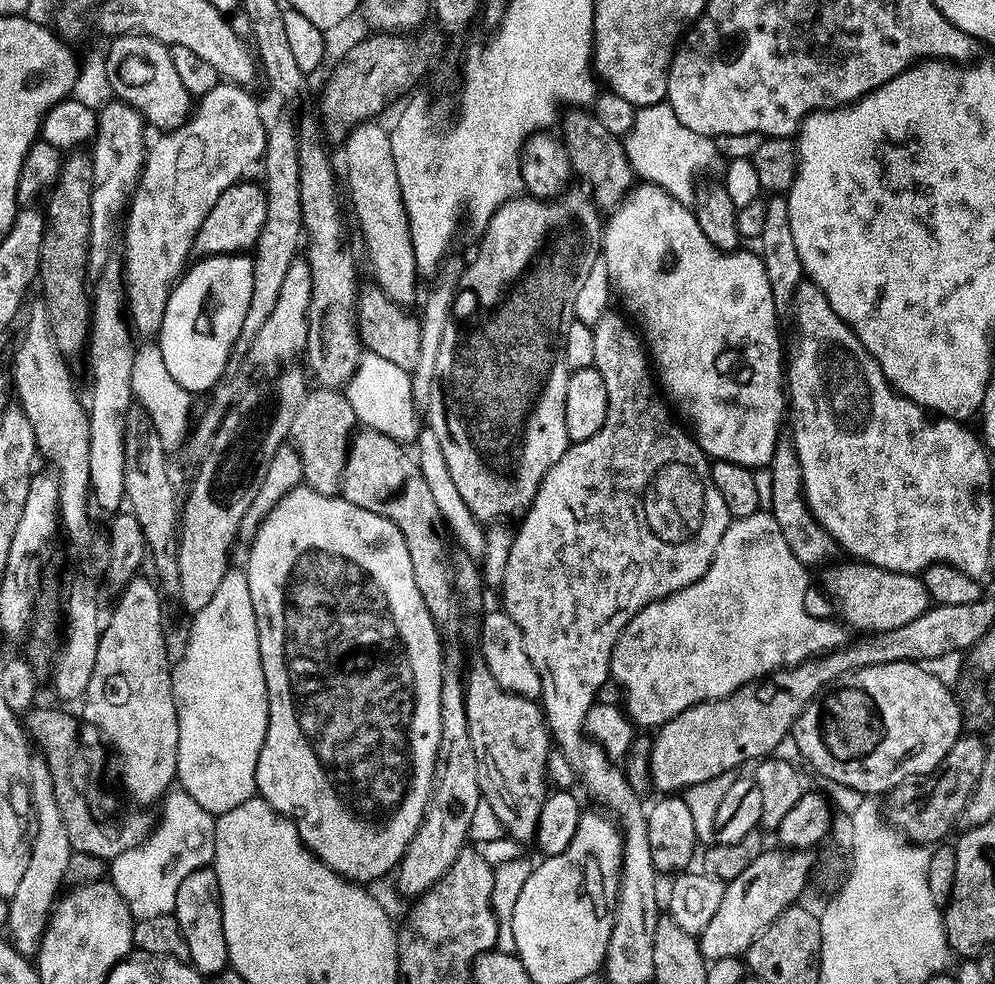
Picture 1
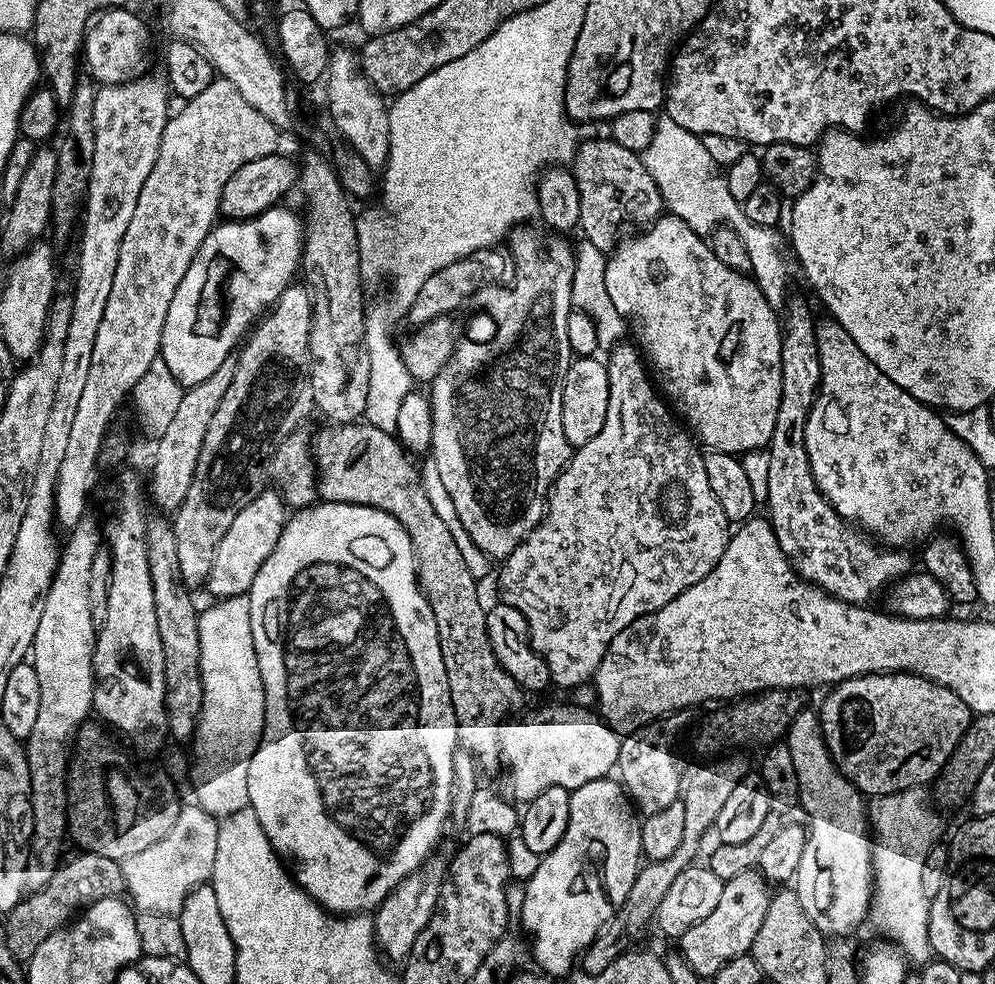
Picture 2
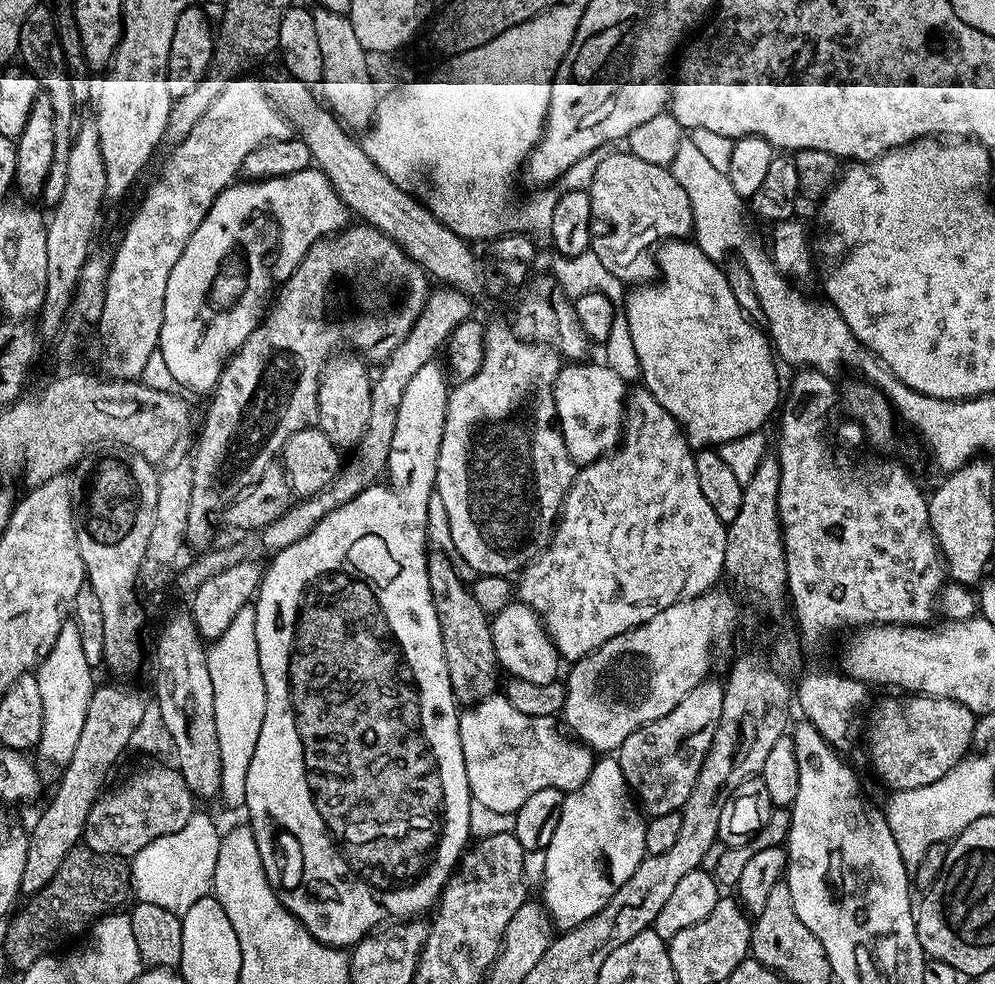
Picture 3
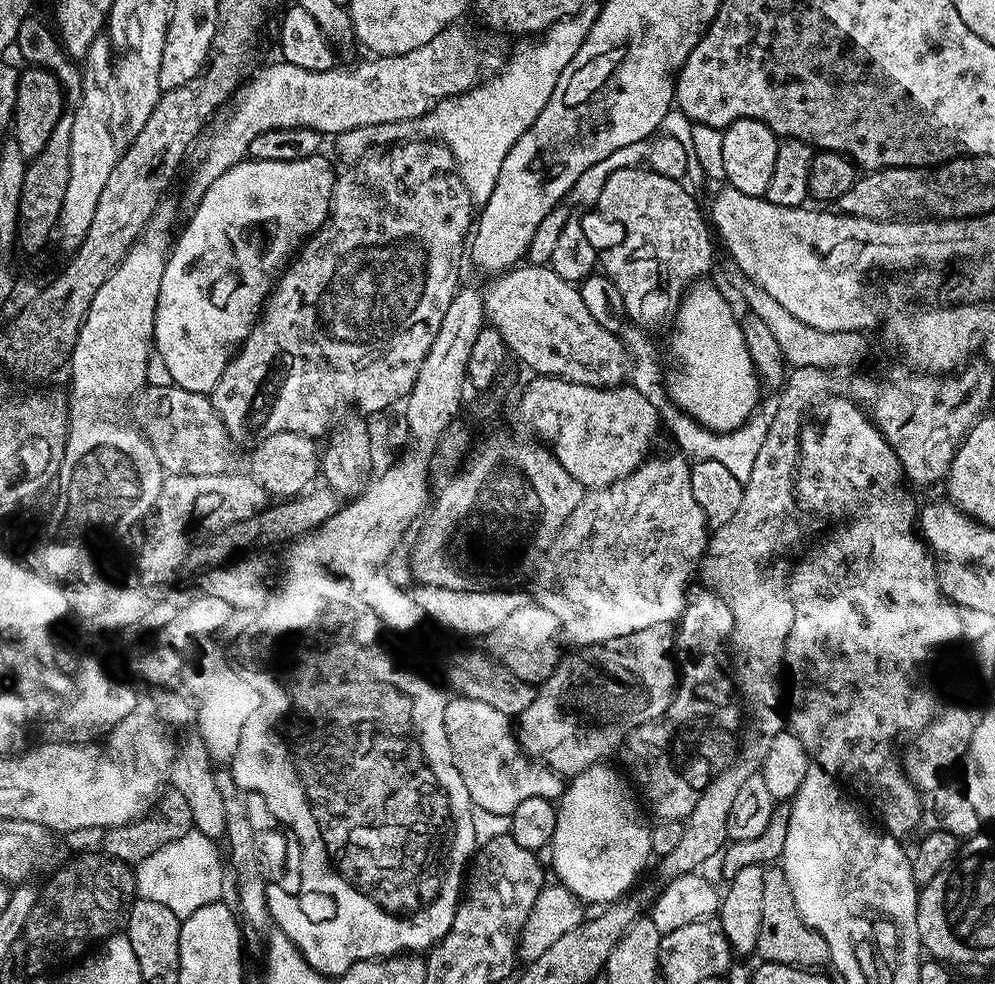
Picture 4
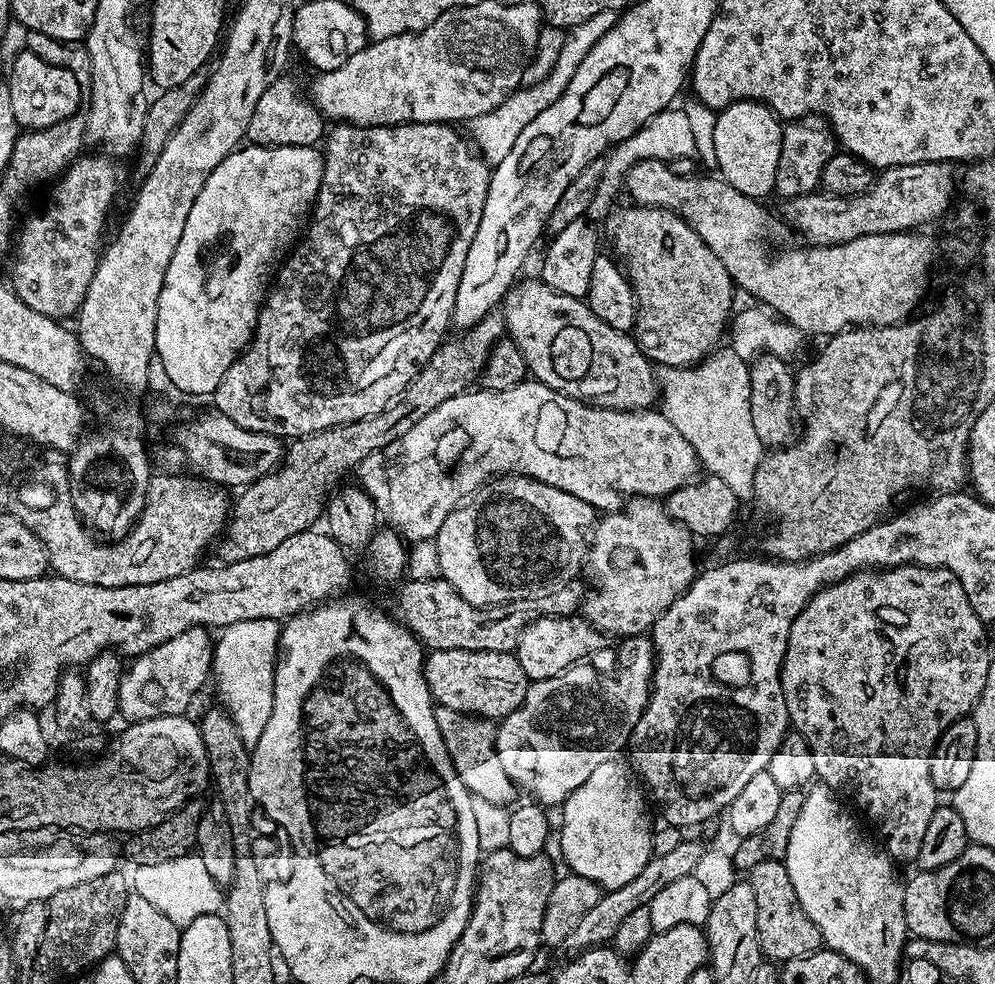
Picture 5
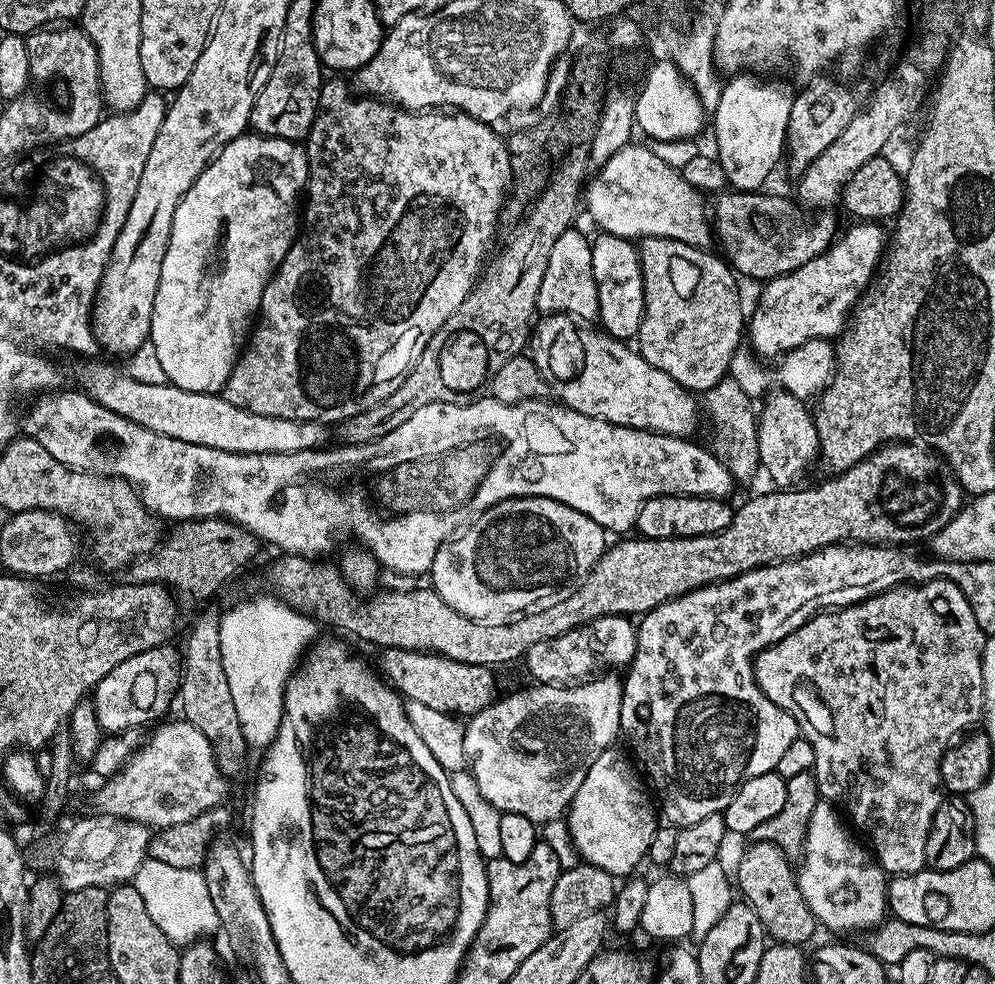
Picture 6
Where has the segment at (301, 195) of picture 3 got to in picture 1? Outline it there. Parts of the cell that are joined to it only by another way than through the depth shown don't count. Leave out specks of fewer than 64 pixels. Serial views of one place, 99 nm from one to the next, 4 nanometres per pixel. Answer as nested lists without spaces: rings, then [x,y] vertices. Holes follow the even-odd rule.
[[[248,254],[205,256],[195,262],[176,281],[166,302],[158,343],[170,378],[187,392],[199,394],[219,385],[220,375],[228,368],[232,347],[242,330],[242,318],[250,310],[254,270]]]

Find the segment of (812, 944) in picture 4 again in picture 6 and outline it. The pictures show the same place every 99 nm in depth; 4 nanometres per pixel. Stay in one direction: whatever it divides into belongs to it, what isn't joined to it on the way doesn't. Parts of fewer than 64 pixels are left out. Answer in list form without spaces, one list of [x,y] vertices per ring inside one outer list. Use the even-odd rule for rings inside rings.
[[[770,842],[749,843],[747,847],[736,864],[736,876],[734,872],[734,884],[739,895],[741,892],[744,895],[741,897],[756,911],[764,923],[765,933],[775,943],[804,946],[818,929],[818,921],[810,906],[806,906],[806,898],[802,898],[793,861],[788,860],[786,854]]]

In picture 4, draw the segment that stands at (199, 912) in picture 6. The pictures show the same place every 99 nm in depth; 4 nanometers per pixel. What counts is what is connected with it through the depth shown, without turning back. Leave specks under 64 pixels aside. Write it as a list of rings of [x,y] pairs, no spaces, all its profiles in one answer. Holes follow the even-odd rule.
[[[184,836],[178,842],[170,842],[172,852],[184,852],[184,860],[188,860],[188,868],[192,868],[192,872],[168,872],[168,868],[164,868],[164,852],[168,852],[167,846],[162,846],[162,850],[158,850],[154,854],[150,854],[150,858],[146,858],[142,863],[135,865],[136,874],[136,890],[141,900],[149,900],[150,902],[159,902],[162,906],[174,910],[174,914],[178,917],[185,918],[192,914],[194,910],[199,910],[202,906],[209,906],[210,903],[219,901],[224,895],[224,868],[226,872],[226,864],[220,861],[220,852],[217,841],[199,840],[198,838],[188,838]]]

